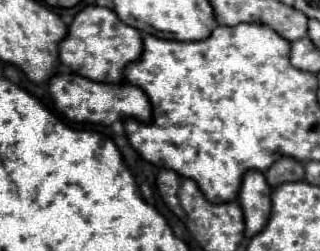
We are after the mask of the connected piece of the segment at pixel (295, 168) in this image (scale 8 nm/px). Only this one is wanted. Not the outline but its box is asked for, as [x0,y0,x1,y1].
[266,157,304,187]

